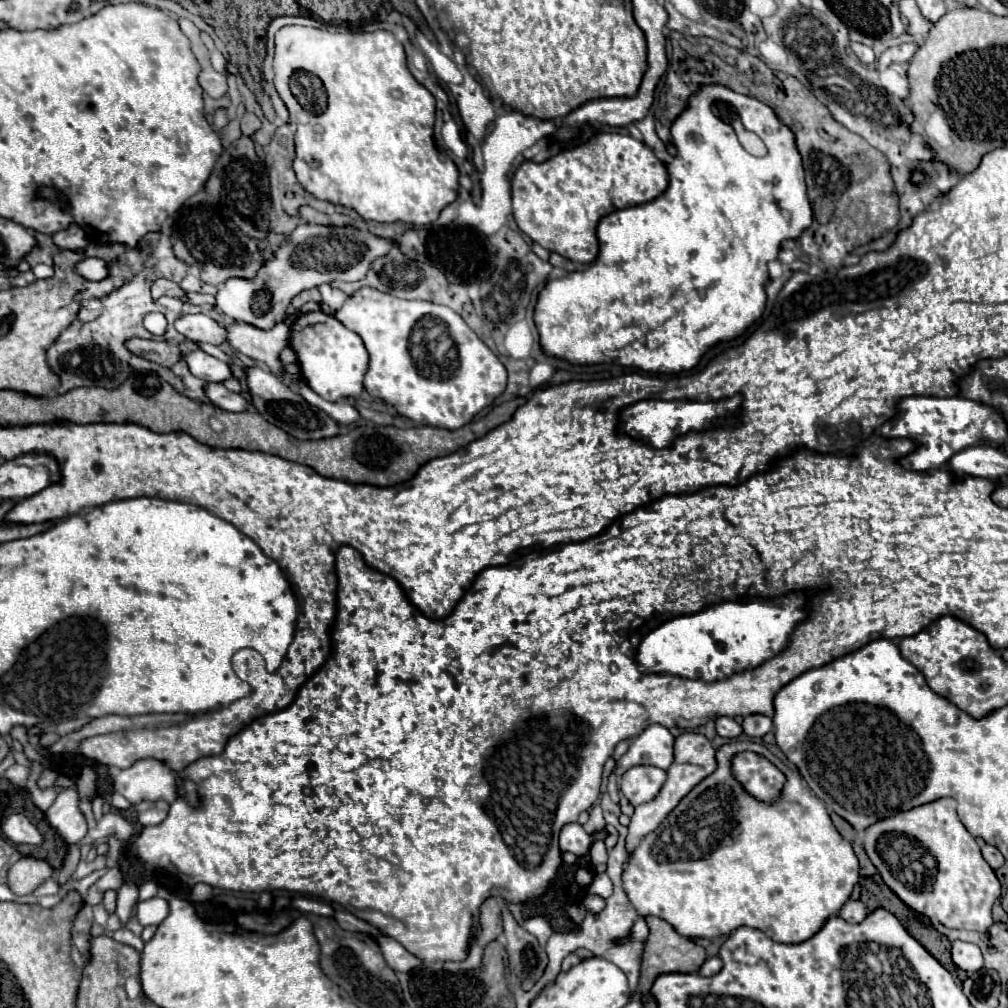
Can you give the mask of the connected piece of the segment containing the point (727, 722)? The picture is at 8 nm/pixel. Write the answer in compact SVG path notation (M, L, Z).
M719 717L715 721L715 727L717 727L717 733L721 737L725 737L725 739L735 739L735 737L739 737L743 733L741 725L735 719L731 719L731 717Z

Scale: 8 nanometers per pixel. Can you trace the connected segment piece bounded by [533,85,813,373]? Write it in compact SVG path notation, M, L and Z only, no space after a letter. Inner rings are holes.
M707 85L703 89L699 89L695 95L691 95L689 99L689 107L675 119L673 127L671 127L671 137L673 143L677 147L677 155L671 163L667 163L667 171L669 171L669 187L667 191L643 205L635 205L635 207L627 207L621 211L613 211L609 215L605 215L599 225L597 225L597 239L599 239L599 255L597 259L583 271L571 271L559 279L547 279L545 287L541 289L537 303L535 303L535 325L539 331L539 345L541 351L549 357L559 357L565 359L573 365L595 365L595 363L619 363L625 367L637 367L643 371L651 371L651 373L681 373L681 371L689 371L693 369L699 359L703 357L703 353L721 343L721 341L733 341L739 335L745 333L745 329L761 317L763 309L765 309L765 281L769 279L767 273L767 263L777 259L779 253L779 245L783 239L797 239L813 221L813 211L807 199L807 187L805 187L805 177L803 177L803 165L801 165L801 155L795 147L795 137L793 133L777 119L775 111L771 107L767 107L765 103L747 97L747 95L739 95L731 89L725 89L723 85ZM739 117L743 127L751 133L757 133L757 137L765 143L767 147L767 155L765 157L755 157L749 155L739 139L737 133L733 129L733 119Z

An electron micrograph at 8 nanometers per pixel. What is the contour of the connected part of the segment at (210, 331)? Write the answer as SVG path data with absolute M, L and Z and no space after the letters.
M183 315L175 323L175 329L191 341L221 345L225 341L225 329L221 323L213 321L209 315Z

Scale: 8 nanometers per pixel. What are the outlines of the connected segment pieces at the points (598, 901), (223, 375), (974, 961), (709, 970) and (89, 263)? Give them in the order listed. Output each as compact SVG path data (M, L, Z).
M587 895L585 901L583 901L585 909L587 911L593 911L593 913L599 913L603 907L605 907L605 899L599 897L599 895Z
M199 349L183 353L183 361L187 363L189 371L195 377L203 379L203 381L217 381L217 383L221 383L221 381L231 377L231 369L229 369L227 363L223 363L223 361L207 355L207 353L199 351Z
M955 941L951 947L953 963L963 969L963 971L979 971L983 967L983 955L981 949L975 943L965 943L965 941Z
M709 957L703 965L701 965L701 975L703 977L711 977L711 975L715 975L715 973L719 973L719 969L721 969L721 959L719 957Z
M87 257L87 259L79 261L75 265L75 273L87 281L103 281L105 277L109 277L107 263L97 257Z

